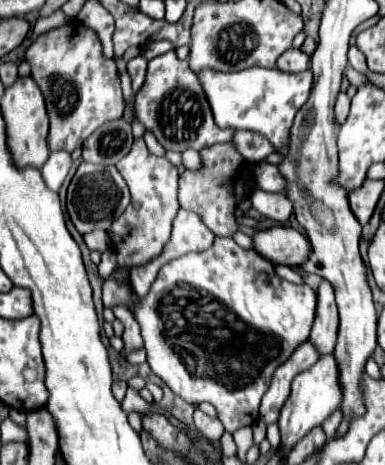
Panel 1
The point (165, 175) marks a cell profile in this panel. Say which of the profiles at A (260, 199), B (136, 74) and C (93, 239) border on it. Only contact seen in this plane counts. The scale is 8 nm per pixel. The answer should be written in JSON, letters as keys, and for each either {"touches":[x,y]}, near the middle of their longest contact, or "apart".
{"A":"apart","B":"apart","C":{"touches":[110,238]}}

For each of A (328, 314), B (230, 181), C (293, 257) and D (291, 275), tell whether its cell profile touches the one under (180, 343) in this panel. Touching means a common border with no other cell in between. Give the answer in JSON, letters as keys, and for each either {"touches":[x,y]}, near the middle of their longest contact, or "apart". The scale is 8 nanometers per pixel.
{"A":{"touches":[314,317]},"B":{"touches":[224,236]},"C":{"touches":[264,257]},"D":{"touches":[285,279]}}

